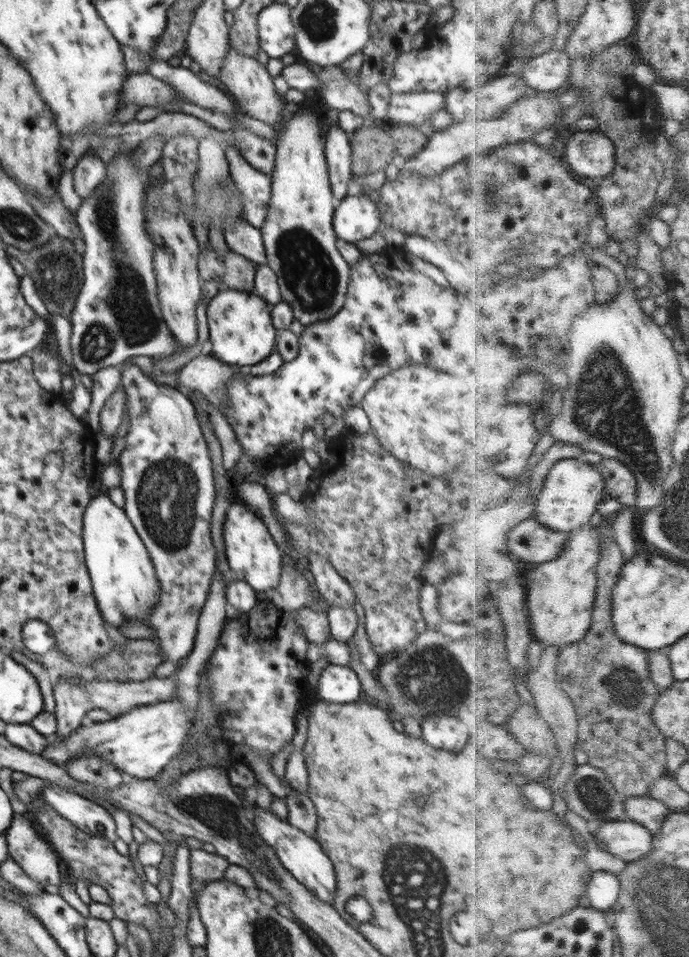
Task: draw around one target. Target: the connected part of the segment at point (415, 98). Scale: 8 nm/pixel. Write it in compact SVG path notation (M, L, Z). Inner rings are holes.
M418 91L392 93L388 101L386 120L391 123L420 126L430 116L445 108L445 95L440 92Z

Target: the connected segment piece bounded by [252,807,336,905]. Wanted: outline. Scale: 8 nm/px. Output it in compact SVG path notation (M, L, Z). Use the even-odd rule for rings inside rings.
M257 807L255 818L252 820L258 829L259 835L276 851L282 866L294 876L307 890L320 901L332 905L336 893L336 876L330 857L322 850L318 841L294 828L285 818L280 820L271 809Z

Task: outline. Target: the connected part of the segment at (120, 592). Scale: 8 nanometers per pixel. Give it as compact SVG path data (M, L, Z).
M98 494L87 504L83 514L83 547L93 593L104 622L119 630L126 618L136 616L149 626L149 612L160 592L156 571L124 509L112 503L108 494Z

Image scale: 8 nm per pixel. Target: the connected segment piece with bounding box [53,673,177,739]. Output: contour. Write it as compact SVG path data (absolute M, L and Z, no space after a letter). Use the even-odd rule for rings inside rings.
M58 673L58 680L53 679L55 698L55 717L57 718L57 732L61 739L67 737L73 730L86 722L86 712L89 710L108 710L116 717L127 713L132 707L154 704L170 698L176 698L177 684L173 676L164 679L146 679L145 681L120 682L116 680L79 680L75 676Z

